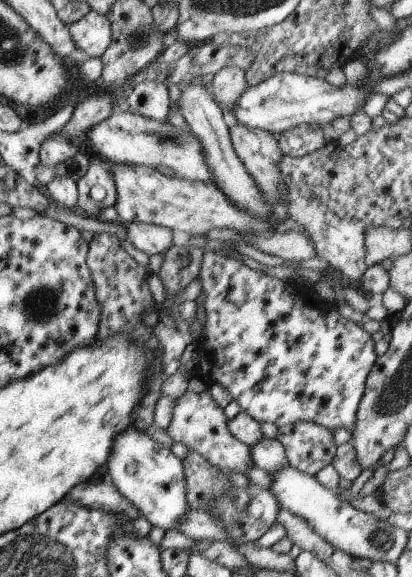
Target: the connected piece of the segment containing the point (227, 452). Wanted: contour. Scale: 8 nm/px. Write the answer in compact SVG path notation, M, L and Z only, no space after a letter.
M207 390L202 393L187 391L175 400L171 422L165 431L173 443L181 443L189 452L201 455L209 466L214 467L225 476L231 473L245 474L253 465L250 449L229 433L227 423L228 419L213 402Z

